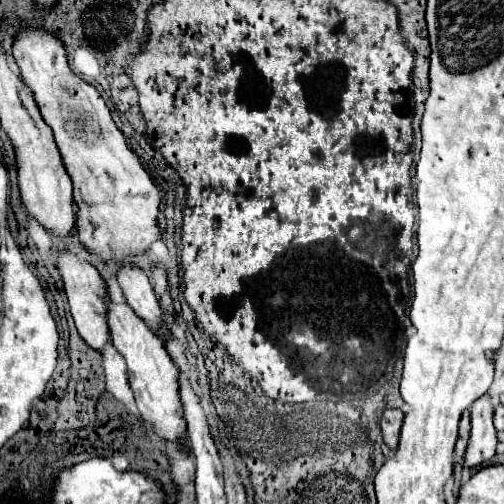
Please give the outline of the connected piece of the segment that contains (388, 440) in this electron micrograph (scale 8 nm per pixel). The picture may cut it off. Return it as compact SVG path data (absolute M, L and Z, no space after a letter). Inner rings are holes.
M385 410L381 416L381 430L383 430L383 440L385 444L395 450L399 444L399 434L403 426L403 412L401 410Z

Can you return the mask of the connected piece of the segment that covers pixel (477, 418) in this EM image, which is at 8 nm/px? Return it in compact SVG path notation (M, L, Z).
M489 392L477 398L471 406L471 438L465 454L465 468L481 466L495 456L497 430L493 426L495 408L491 404Z

